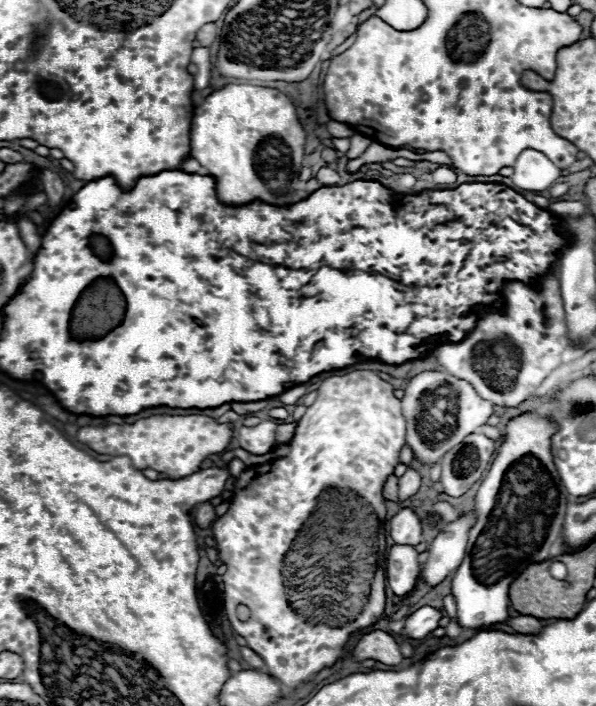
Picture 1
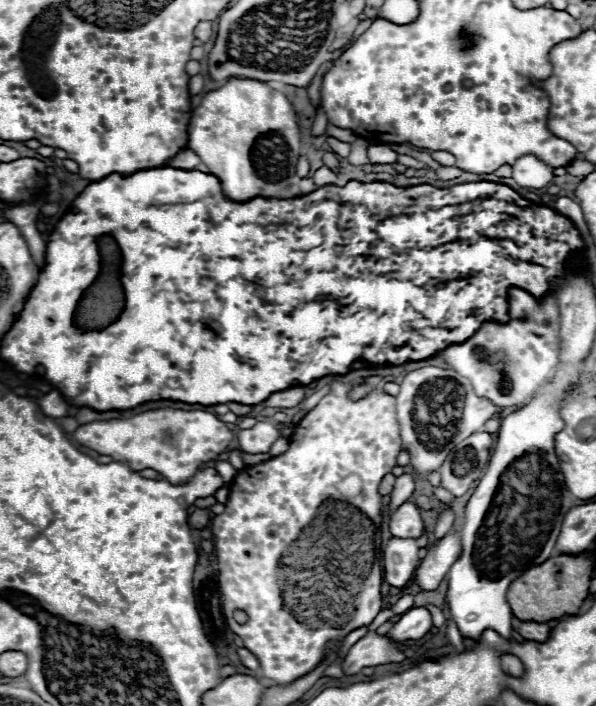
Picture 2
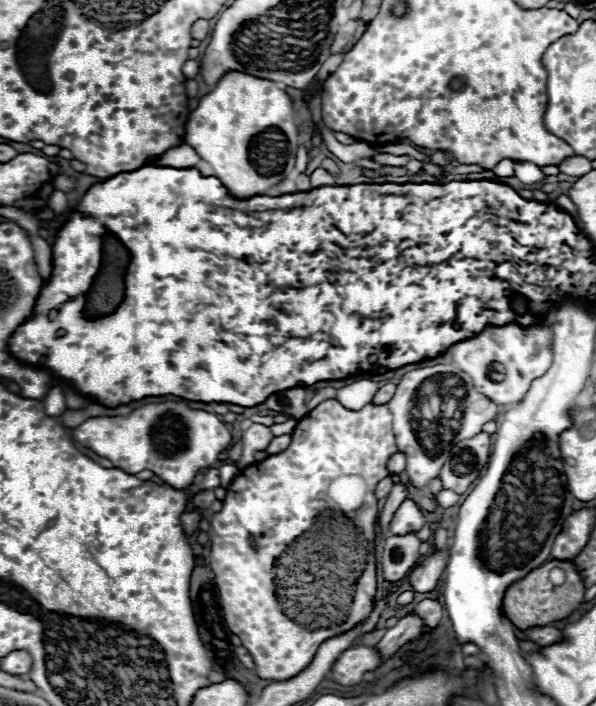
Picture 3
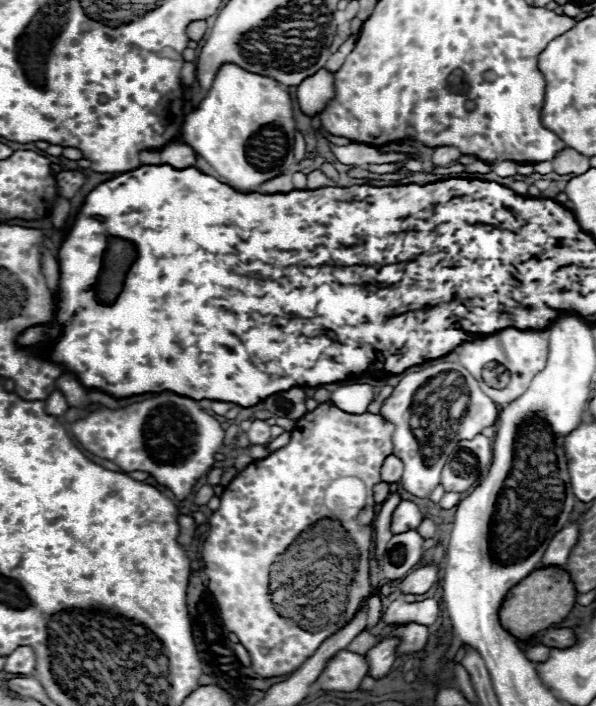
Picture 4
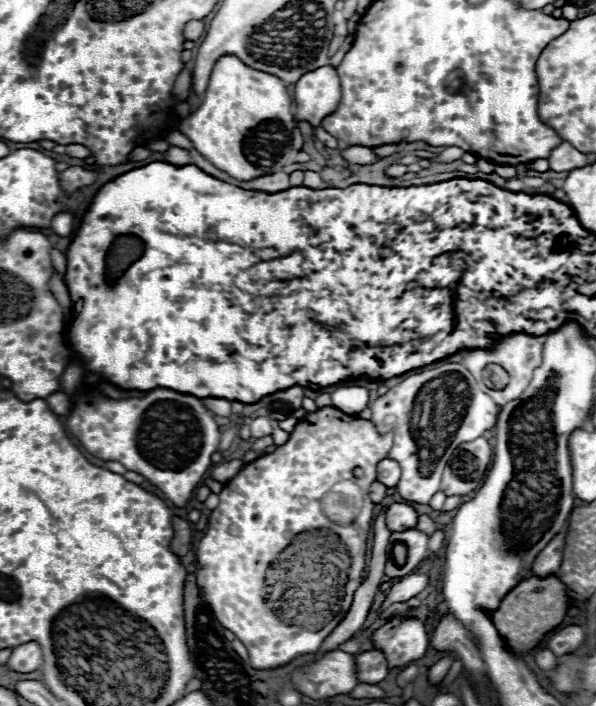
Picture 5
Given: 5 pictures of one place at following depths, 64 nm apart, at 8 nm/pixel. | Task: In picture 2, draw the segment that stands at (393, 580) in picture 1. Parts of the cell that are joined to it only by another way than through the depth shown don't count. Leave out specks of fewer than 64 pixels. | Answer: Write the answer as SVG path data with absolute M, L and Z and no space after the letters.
M390 538L384 548L384 578L394 588L404 588L416 574L420 564L416 540Z

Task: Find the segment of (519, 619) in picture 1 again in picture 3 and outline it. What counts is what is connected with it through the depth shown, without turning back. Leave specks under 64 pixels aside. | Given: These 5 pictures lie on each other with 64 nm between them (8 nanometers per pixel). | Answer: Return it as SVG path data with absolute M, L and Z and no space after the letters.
M536 626L536 628L530 628L524 632L524 636L540 646L550 646L554 642L558 642L562 638L560 630L558 628L552 628L552 626Z

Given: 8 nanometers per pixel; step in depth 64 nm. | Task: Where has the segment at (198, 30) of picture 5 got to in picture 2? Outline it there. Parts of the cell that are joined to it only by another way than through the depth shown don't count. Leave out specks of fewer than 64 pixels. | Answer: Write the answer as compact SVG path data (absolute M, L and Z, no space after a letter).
M200 22L194 30L194 36L200 40L200 42L208 42L212 36L214 36L214 28L212 28L212 22Z

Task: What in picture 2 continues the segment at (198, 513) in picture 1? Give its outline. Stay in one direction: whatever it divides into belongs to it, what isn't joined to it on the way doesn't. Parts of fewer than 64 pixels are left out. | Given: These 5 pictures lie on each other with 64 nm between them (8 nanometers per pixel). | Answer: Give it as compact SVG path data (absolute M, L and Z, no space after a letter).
M194 508L188 516L188 524L190 528L200 528L200 526L208 526L210 522L210 510L206 508Z

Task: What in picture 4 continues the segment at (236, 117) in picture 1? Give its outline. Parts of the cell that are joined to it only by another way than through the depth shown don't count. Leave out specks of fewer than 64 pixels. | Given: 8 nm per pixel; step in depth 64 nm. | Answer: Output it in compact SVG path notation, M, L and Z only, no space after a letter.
M224 64L212 88L208 90L206 98L198 104L194 112L184 118L182 124L182 138L190 144L198 156L202 156L222 178L226 178L234 190L238 192L254 192L260 184L286 174L288 168L296 162L294 160L294 136L296 136L296 122L292 112L292 100L286 90L280 88L280 82L252 74L242 70L236 64Z

